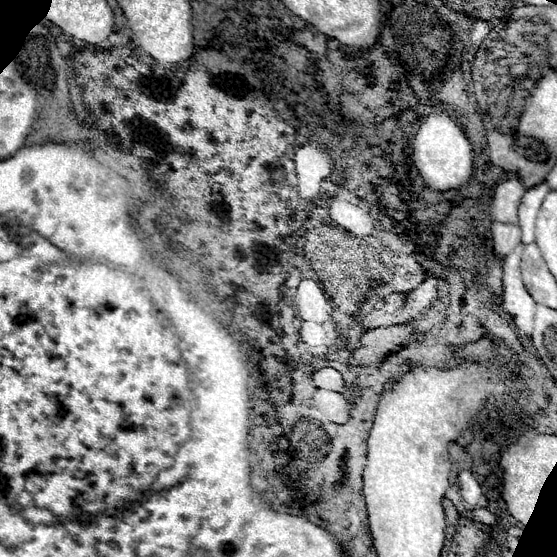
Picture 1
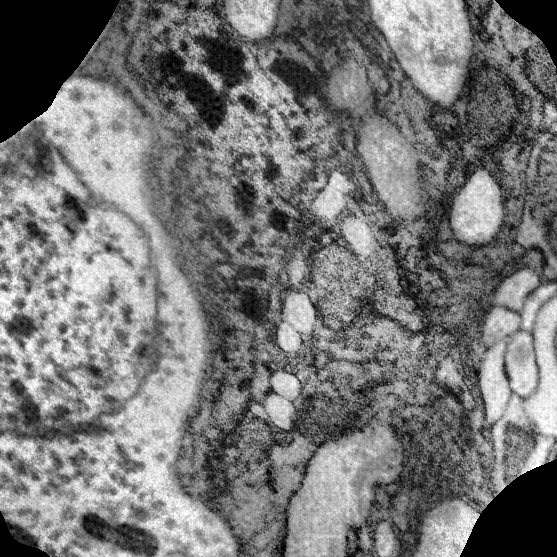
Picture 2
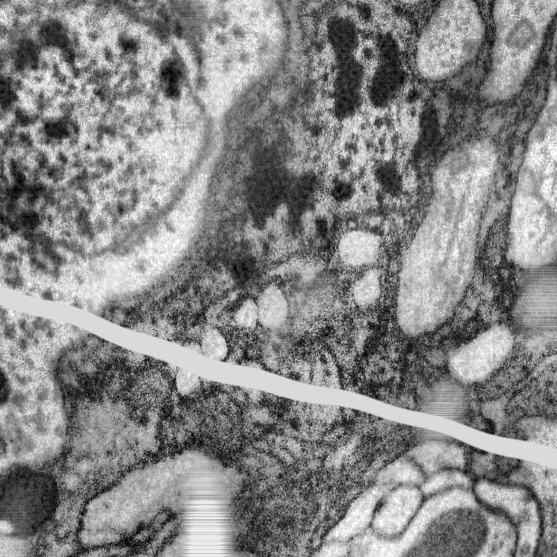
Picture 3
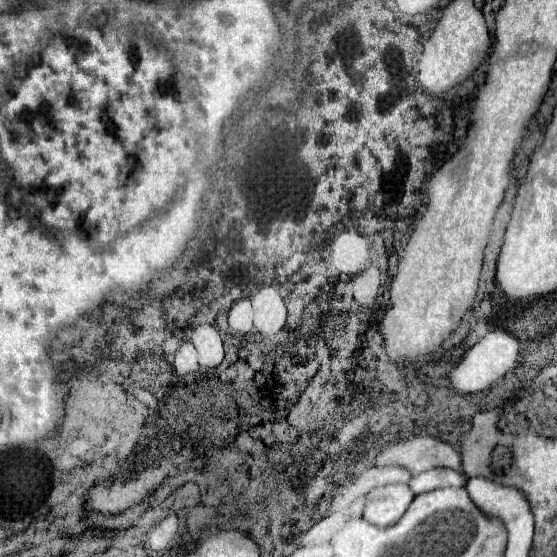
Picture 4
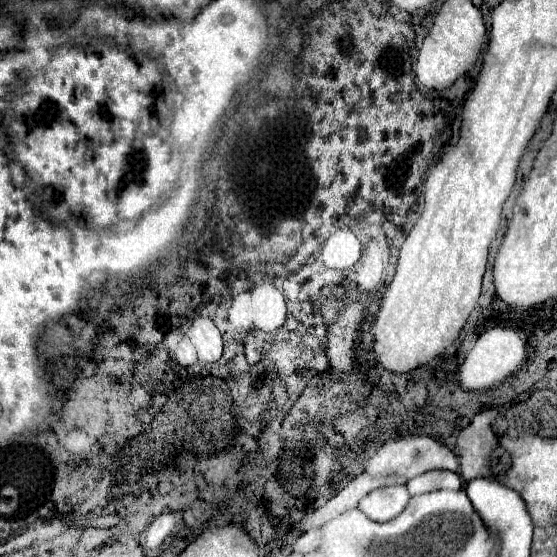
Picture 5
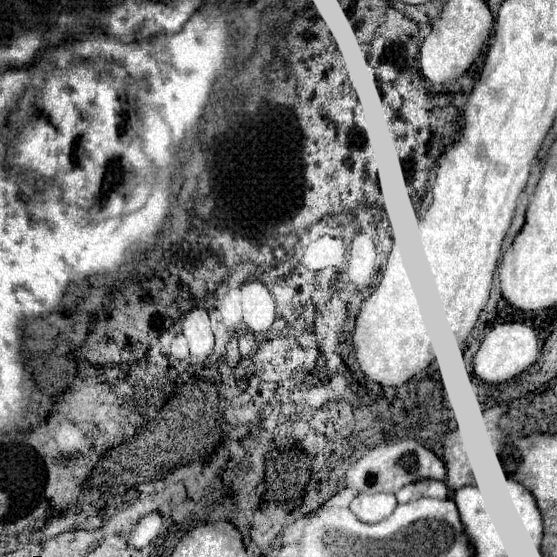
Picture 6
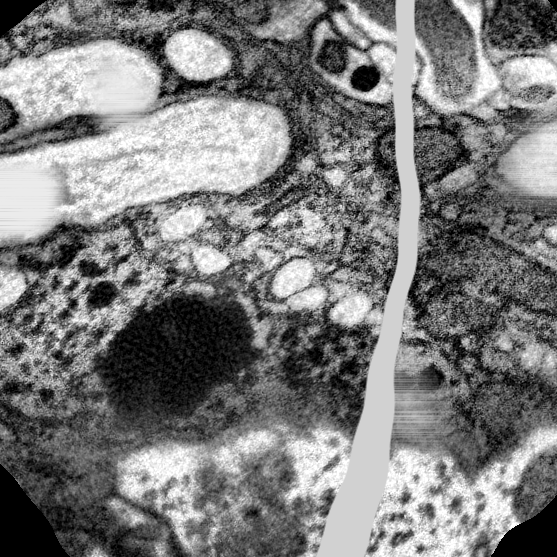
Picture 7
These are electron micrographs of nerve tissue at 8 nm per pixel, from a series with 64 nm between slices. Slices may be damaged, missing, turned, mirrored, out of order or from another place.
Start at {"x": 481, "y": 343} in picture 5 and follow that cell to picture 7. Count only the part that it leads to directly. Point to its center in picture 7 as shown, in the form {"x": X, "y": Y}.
{"x": 195, "y": 55}

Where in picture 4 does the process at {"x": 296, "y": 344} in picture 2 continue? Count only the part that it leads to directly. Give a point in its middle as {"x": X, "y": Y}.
{"x": 240, "y": 316}

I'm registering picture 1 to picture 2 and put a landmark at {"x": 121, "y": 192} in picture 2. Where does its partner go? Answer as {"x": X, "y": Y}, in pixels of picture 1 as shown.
{"x": 101, "y": 250}

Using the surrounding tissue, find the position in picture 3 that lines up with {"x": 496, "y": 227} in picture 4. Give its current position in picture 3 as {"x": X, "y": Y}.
{"x": 496, "y": 208}

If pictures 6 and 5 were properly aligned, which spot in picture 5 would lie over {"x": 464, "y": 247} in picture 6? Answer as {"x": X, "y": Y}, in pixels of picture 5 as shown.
{"x": 454, "y": 251}

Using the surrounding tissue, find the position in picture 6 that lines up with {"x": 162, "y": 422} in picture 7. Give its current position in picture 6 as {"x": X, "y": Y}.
{"x": 207, "y": 118}

